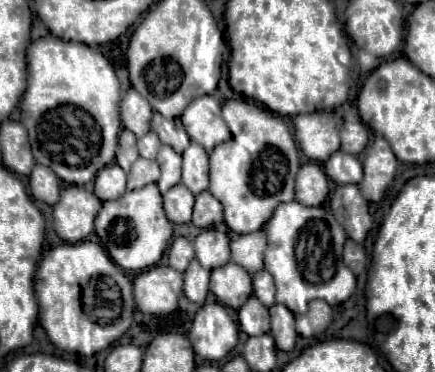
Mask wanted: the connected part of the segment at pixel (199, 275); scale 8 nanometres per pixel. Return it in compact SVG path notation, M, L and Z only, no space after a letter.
M197 259L191 261L189 269L185 271L185 295L193 303L203 303L209 291L209 271L197 263Z

